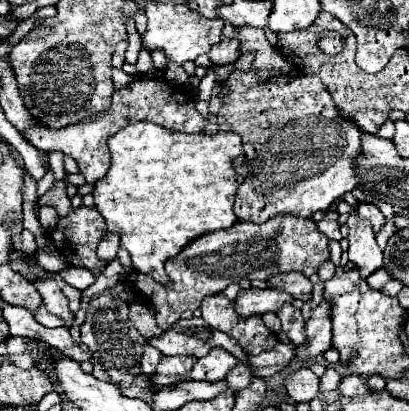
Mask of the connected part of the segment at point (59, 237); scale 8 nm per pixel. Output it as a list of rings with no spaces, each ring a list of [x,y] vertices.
[[[86,205],[70,209],[70,213],[60,217],[50,231],[52,243],[60,253],[64,253],[66,261],[74,267],[88,269],[94,277],[98,277],[108,265],[96,255],[96,245],[104,235],[104,217],[96,207]]]

